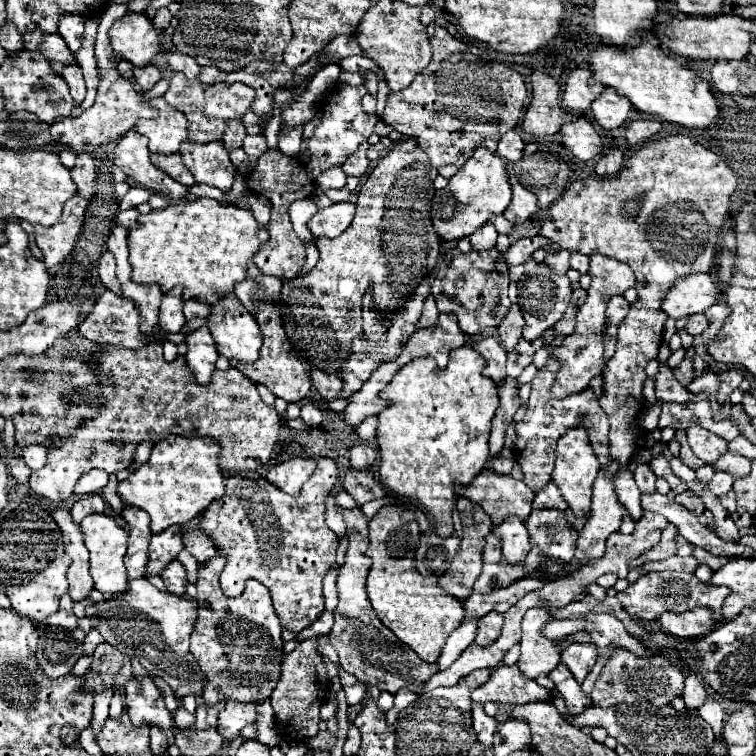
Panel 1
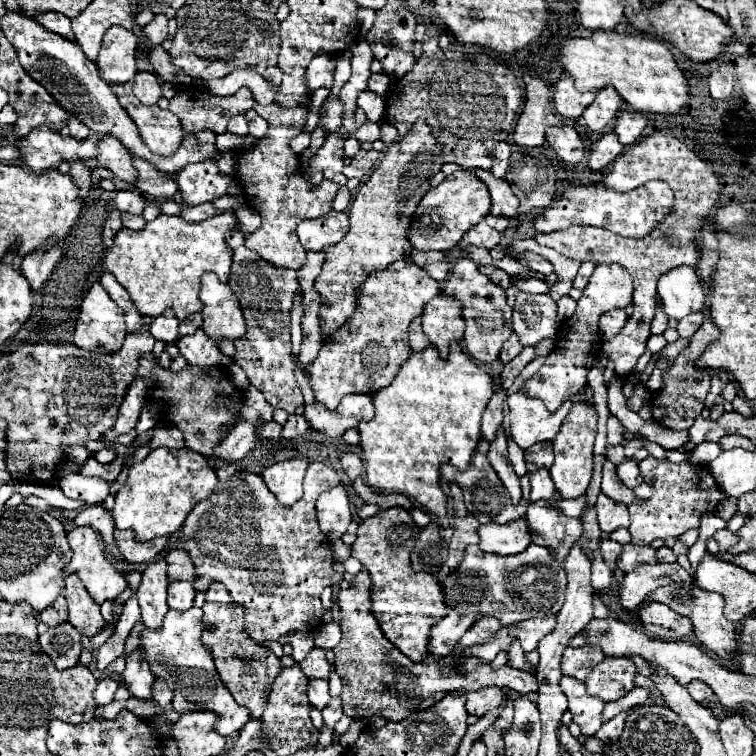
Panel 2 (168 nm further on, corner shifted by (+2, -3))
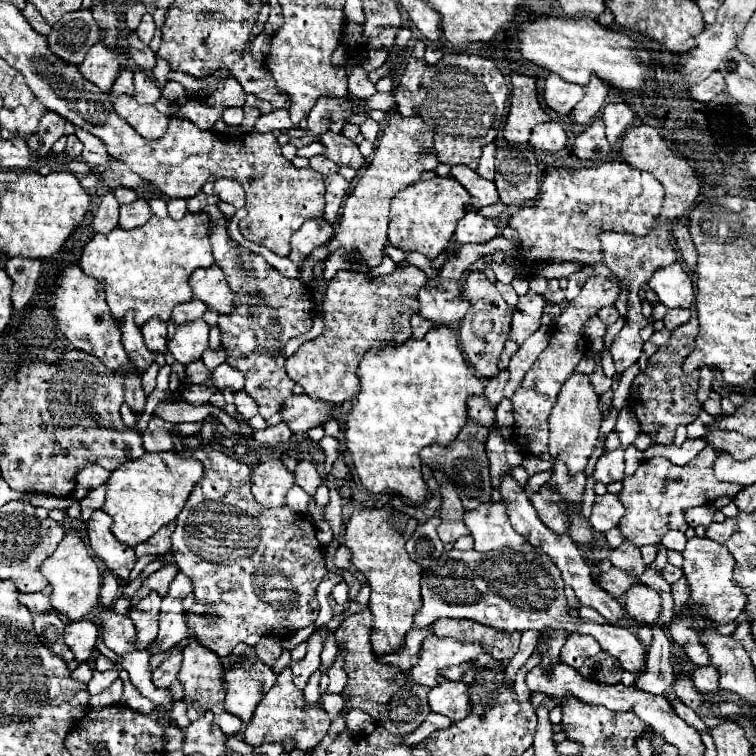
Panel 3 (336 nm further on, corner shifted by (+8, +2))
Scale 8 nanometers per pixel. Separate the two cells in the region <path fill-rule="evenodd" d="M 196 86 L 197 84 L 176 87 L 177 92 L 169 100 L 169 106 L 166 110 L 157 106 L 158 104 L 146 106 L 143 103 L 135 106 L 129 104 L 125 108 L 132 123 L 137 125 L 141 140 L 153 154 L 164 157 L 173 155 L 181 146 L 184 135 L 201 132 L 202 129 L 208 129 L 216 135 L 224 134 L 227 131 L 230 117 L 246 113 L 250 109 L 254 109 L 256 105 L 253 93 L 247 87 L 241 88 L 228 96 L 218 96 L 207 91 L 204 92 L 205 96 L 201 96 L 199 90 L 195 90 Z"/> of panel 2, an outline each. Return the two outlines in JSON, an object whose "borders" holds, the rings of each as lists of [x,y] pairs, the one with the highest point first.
{"borders":[[[[197,84],[176,87],[175,96],[169,100],[168,110],[177,116],[184,135],[201,132],[202,129],[208,129],[216,135],[224,134],[227,131],[230,117],[246,113],[246,111],[254,109],[256,105],[253,93],[247,87],[241,88],[228,96],[218,96],[207,91],[204,92],[205,96],[201,96],[199,90],[195,90],[196,86]]],[[[140,103],[134,106],[129,104],[125,111],[129,114],[132,123],[137,125],[141,140],[149,150],[157,156],[167,157],[177,152],[184,132],[177,116],[157,105],[146,106]]]]}

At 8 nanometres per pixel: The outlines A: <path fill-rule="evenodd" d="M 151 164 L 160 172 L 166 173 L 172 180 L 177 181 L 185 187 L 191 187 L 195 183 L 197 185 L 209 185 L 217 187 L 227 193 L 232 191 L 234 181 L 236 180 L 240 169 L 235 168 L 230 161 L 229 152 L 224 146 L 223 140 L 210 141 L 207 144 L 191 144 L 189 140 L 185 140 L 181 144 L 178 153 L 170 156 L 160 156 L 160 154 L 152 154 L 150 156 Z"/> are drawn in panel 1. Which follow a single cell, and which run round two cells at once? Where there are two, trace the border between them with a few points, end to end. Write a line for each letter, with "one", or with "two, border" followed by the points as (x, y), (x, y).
A: two, border (178, 153), (183, 166), (191, 174), (195, 182)

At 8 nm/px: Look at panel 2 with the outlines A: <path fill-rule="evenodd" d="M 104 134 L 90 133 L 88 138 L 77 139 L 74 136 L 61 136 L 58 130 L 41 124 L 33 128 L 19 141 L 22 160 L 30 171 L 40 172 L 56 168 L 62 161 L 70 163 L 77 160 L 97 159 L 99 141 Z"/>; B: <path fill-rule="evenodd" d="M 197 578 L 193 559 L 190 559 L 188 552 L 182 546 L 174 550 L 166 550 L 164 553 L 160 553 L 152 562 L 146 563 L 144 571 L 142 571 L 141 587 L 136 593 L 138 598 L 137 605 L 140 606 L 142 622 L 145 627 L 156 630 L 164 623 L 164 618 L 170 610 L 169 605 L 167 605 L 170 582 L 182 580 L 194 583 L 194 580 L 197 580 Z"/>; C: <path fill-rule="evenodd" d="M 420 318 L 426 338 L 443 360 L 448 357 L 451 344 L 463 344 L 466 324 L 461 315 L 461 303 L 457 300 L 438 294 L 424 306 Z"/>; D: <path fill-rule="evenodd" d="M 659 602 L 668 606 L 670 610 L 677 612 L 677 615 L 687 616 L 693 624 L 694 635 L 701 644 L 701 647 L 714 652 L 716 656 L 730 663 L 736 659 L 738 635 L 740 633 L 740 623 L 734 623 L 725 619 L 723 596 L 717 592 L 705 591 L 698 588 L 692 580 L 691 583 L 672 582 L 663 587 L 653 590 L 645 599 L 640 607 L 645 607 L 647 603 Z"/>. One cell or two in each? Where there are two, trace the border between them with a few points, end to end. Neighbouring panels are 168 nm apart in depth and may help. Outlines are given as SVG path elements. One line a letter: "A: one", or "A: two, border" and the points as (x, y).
A: one
B: two, border (165, 552), (164, 560), (167, 580), (169, 582)
C: one
D: one

